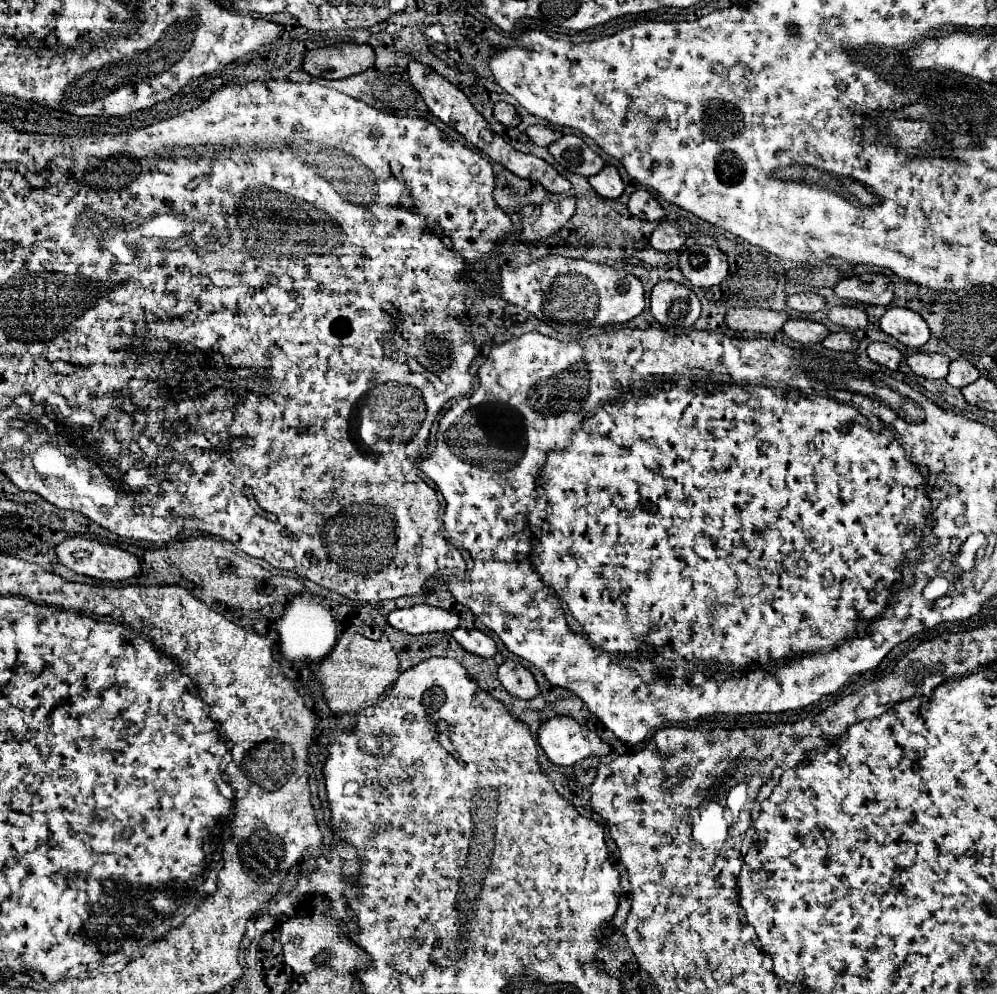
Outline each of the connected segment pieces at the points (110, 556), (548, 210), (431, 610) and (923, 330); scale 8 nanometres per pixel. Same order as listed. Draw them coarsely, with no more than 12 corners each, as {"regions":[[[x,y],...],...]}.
{"regions":[[[84,537],[62,541],[68,569],[102,581],[140,571],[136,555]],[[576,197],[522,207],[522,241],[560,231]],[[430,605],[396,609],[388,623],[404,633],[452,631],[460,619]],[[888,307],[880,327],[908,347],[922,347],[930,329],[922,315]]]}

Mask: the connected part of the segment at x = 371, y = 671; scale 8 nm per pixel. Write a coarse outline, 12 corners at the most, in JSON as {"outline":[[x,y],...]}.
{"outline":[[342,633],[318,679],[329,708],[376,705],[400,675],[396,651]]}

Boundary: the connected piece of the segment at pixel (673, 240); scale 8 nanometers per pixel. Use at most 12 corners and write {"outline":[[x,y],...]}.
{"outline":[[664,223],[650,235],[658,251],[676,251],[684,245],[680,235],[668,235]]}

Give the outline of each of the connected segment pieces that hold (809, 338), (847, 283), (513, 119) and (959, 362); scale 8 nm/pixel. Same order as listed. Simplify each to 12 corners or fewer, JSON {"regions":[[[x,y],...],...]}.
{"regions":[[[790,319],[782,331],[804,345],[822,343],[828,329],[812,319]],[[876,273],[842,279],[834,293],[868,305],[890,305],[894,283]],[[494,105],[494,119],[504,127],[518,127],[520,115],[514,105]],[[966,359],[950,363],[946,381],[966,387],[980,379],[980,371]]]}

